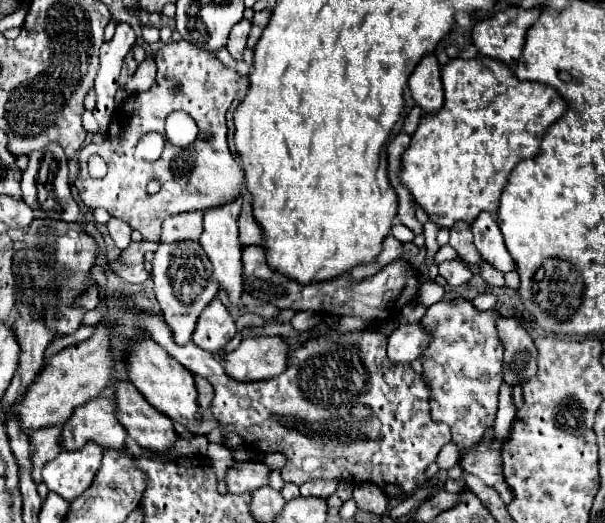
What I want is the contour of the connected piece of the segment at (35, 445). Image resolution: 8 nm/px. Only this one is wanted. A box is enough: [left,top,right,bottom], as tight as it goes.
[29,427,61,483]

